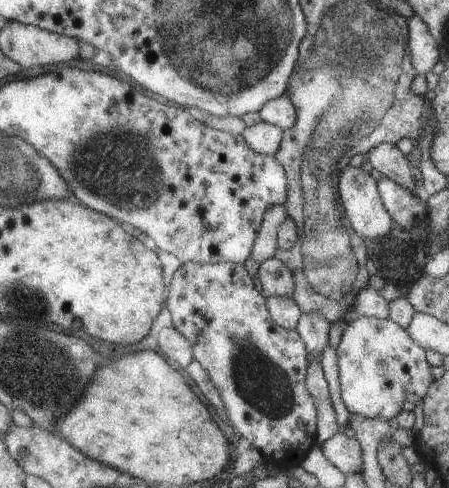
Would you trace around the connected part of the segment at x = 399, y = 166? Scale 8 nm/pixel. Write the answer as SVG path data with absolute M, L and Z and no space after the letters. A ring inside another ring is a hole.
M377 144L365 156L371 168L377 170L381 176L387 177L395 184L403 186L405 190L413 192L415 179L410 172L412 166L395 144Z

